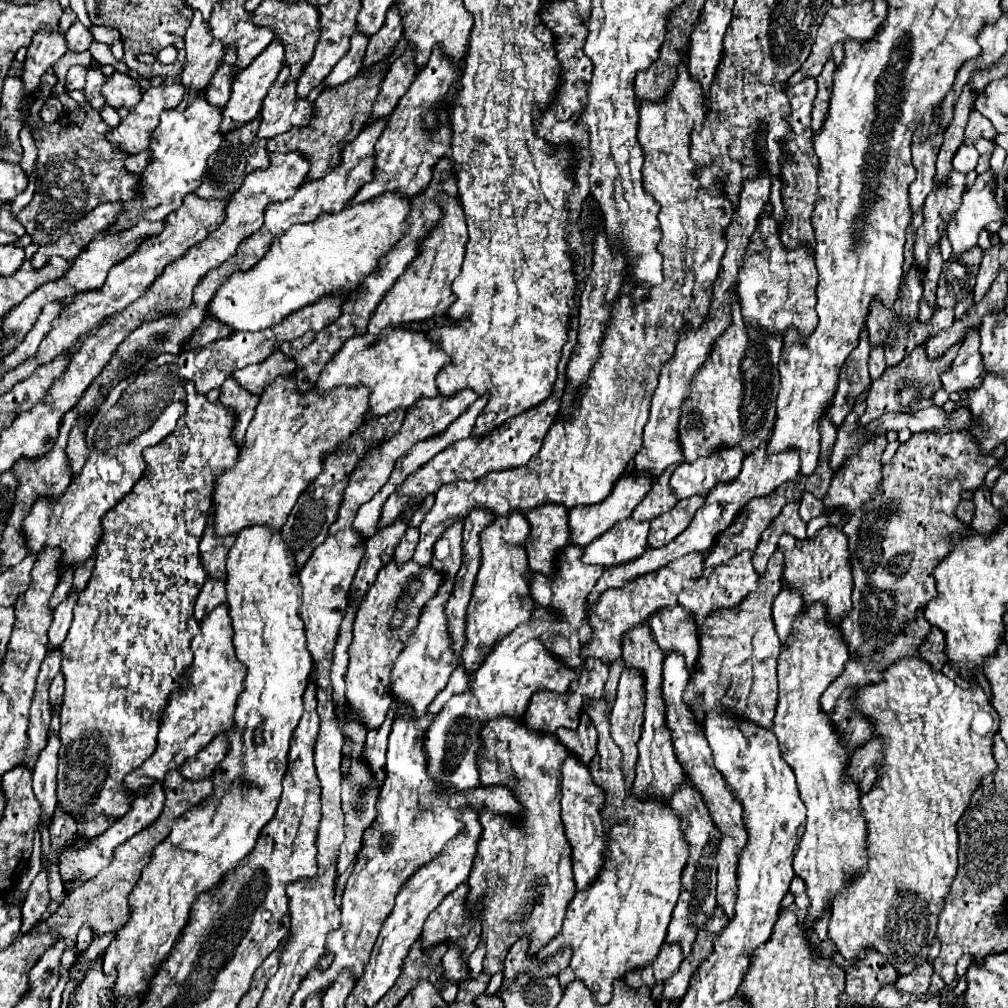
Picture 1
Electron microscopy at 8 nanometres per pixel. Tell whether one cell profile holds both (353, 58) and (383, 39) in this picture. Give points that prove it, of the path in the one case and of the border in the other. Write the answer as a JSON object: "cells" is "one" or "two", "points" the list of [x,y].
{"cells":"two","points":[[363,67],[362,60],[365,58],[366,48],[368,47],[370,36]]}

